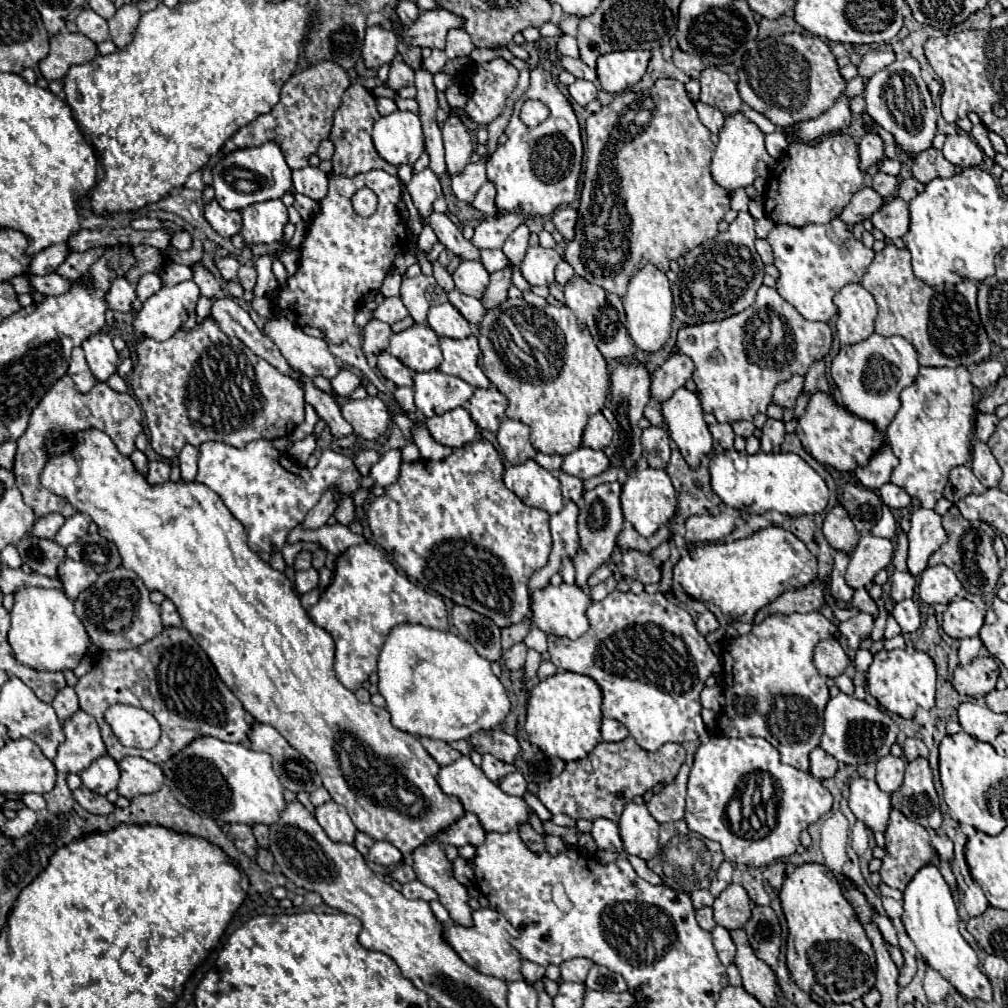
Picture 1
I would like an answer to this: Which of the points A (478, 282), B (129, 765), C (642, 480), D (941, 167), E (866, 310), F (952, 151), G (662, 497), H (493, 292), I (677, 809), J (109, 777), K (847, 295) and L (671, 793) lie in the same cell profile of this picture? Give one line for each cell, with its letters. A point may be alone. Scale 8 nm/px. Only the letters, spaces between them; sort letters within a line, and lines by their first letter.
A
B
C G
D
E K
F
H
I L
J

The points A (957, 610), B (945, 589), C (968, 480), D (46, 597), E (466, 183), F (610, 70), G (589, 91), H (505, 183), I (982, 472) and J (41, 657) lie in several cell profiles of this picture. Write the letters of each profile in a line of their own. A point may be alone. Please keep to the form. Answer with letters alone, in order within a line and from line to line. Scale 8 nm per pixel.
A
B
C
D J
E
F
G
H
I

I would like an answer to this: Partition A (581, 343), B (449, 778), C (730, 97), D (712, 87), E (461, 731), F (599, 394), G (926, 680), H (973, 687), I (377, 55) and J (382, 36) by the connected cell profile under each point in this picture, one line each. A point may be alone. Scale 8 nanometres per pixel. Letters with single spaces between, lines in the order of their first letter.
A F
B
C D
E
G
H
I J

